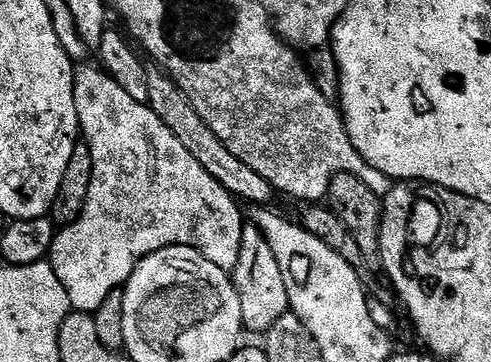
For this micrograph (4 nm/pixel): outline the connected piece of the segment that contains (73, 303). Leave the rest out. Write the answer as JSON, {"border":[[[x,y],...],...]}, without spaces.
{"border":[[[97,71],[91,76],[78,74],[74,78],[80,136],[90,147],[92,158],[88,198],[80,218],[55,235],[48,257],[56,278],[60,278],[68,294],[71,309],[97,312],[112,293],[125,285],[145,256],[165,248],[194,248],[206,256],[208,262],[220,266],[220,270],[233,273],[244,227],[239,201],[188,154],[180,138],[156,118],[149,104],[136,102],[136,98],[131,98],[105,71]]]}

